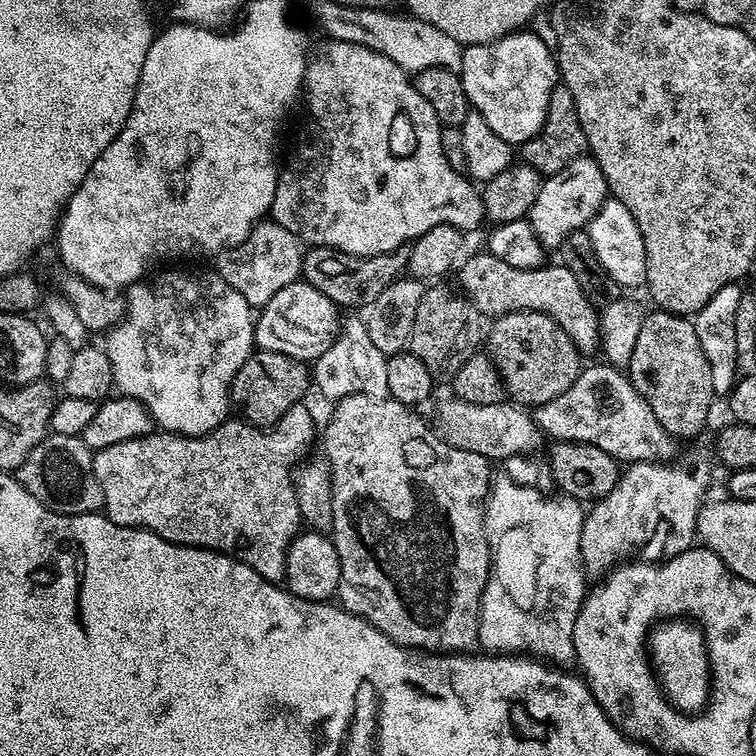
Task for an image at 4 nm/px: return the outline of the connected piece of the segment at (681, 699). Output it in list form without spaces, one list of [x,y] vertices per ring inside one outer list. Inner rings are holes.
[[[670,618],[649,631],[646,648],[657,683],[668,700],[681,712],[703,711],[711,692],[711,668],[703,631],[687,619]]]

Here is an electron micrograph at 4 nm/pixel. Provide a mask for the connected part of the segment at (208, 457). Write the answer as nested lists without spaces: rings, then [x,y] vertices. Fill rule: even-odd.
[[[299,402],[290,406],[284,416],[272,427],[256,427],[256,425],[245,422],[243,419],[229,418],[224,423],[219,424],[214,431],[207,432],[205,436],[181,436],[174,432],[156,430],[150,436],[134,438],[130,442],[118,442],[118,446],[106,446],[101,452],[95,453],[92,458],[94,474],[102,486],[102,494],[104,495],[103,511],[108,519],[116,524],[121,524],[127,528],[144,528],[147,532],[158,534],[171,544],[187,544],[190,548],[209,548],[211,552],[223,552],[225,556],[232,556],[235,560],[241,560],[246,566],[250,566],[250,570],[262,574],[262,578],[273,582],[283,581],[286,574],[288,547],[292,545],[293,538],[302,528],[298,498],[292,485],[292,469],[300,463],[302,457],[309,451],[307,448],[311,446],[312,439],[315,436],[317,439],[318,436],[318,428],[316,432],[316,424],[312,421],[312,412],[305,404]]]

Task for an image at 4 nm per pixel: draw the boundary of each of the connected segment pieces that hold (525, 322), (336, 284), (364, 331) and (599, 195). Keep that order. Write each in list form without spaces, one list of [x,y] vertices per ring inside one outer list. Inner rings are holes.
[[[507,312],[505,316],[497,316],[491,321],[492,329],[486,332],[486,352],[493,357],[500,369],[500,375],[504,378],[504,391],[517,405],[535,406],[545,404],[558,394],[570,390],[570,386],[578,379],[582,371],[582,354],[574,346],[574,342],[546,314],[541,312]]]
[[[408,244],[398,246],[389,252],[377,256],[351,256],[339,252],[336,248],[309,247],[304,253],[303,283],[322,290],[341,309],[370,306],[386,286],[390,286],[407,269],[408,259],[412,253]]]
[[[363,319],[352,320],[341,327],[335,342],[329,348],[315,357],[314,384],[320,387],[320,392],[331,402],[339,402],[342,398],[362,394],[375,400],[389,399],[386,386],[386,366],[388,361],[370,342],[368,325]]]
[[[585,154],[541,183],[538,198],[526,219],[545,249],[556,250],[571,232],[581,231],[592,221],[609,196],[608,183],[598,162]]]

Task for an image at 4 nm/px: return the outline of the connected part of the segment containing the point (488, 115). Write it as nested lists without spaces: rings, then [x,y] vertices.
[[[514,31],[488,44],[467,45],[458,73],[471,107],[486,120],[491,130],[508,144],[525,144],[540,133],[546,122],[546,106],[550,102],[550,94],[558,83],[558,65],[553,49],[534,31]]]

